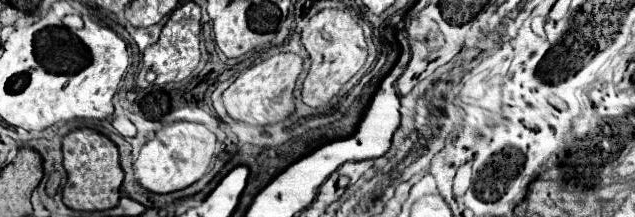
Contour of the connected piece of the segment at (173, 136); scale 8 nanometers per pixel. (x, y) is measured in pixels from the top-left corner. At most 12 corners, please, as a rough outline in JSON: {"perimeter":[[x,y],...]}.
{"perimeter":[[201,123],[165,125],[135,163],[151,193],[181,191],[217,157]]}

